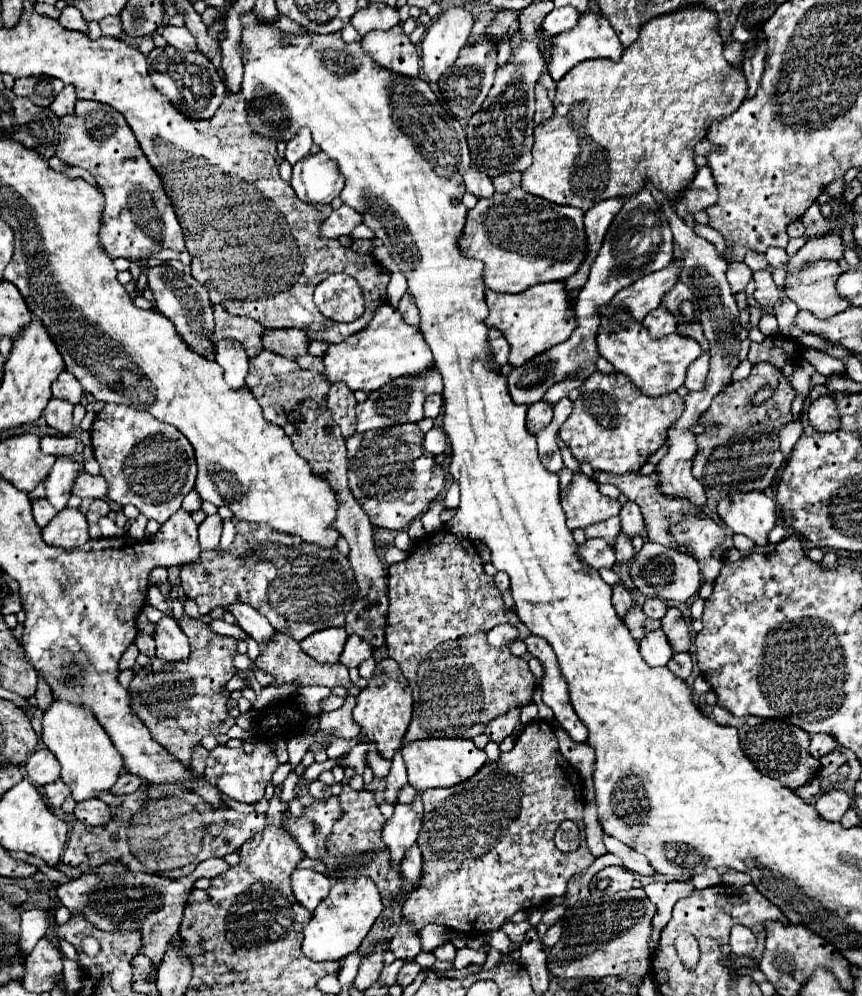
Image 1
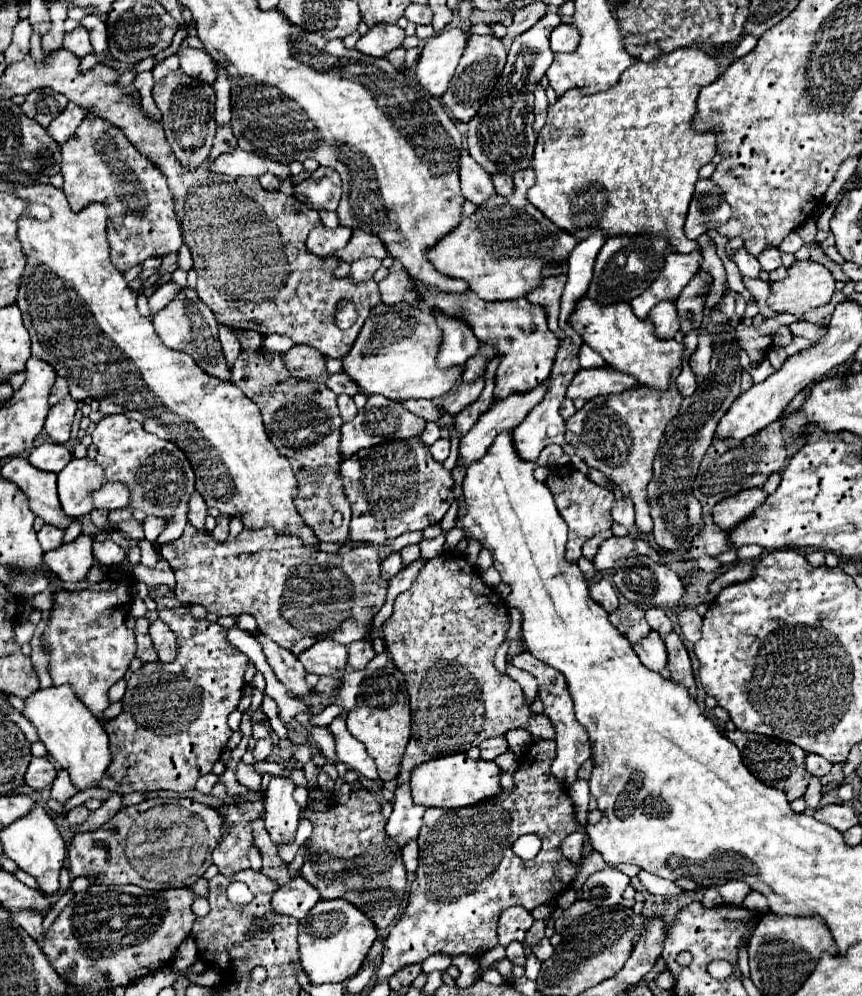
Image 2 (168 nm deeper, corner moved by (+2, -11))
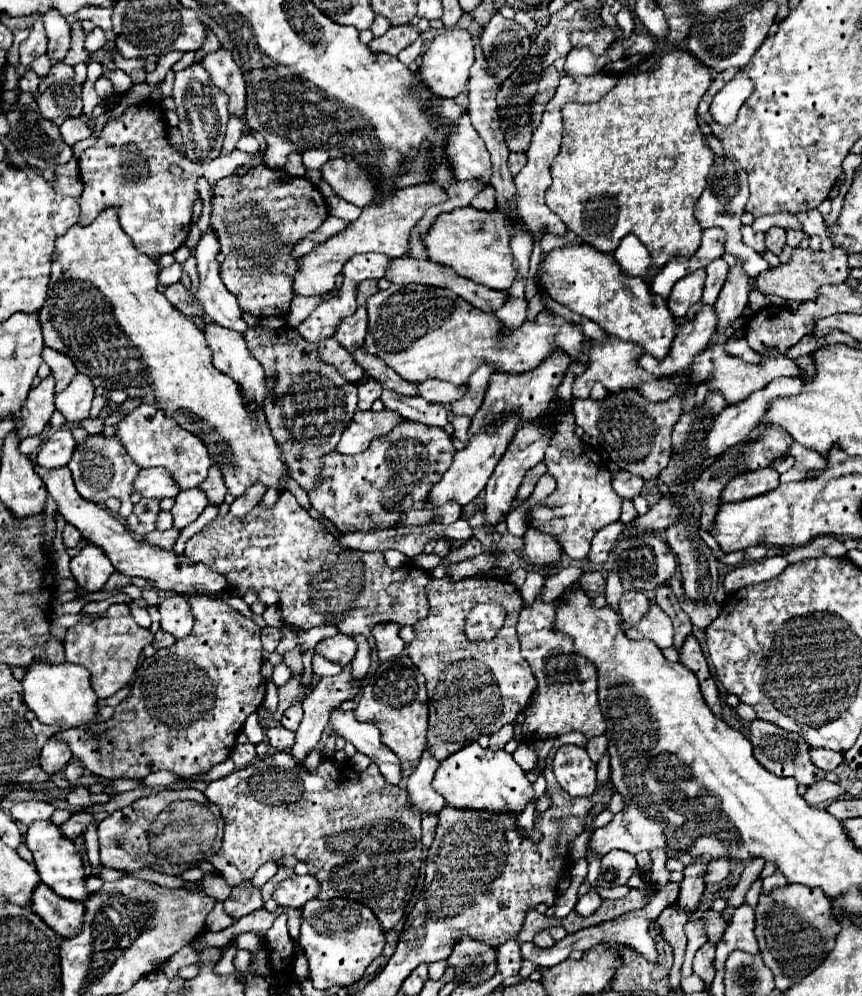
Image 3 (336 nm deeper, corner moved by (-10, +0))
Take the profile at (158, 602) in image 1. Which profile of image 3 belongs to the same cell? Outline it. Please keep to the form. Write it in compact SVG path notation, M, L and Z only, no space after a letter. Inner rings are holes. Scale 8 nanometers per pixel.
M192 594L192 596L188 596L188 604L190 604L192 614L194 614L194 628L192 628L190 636L188 636L186 640L182 640L182 642L176 642L172 648L158 650L152 658L144 658L144 660L142 660L142 664L140 664L138 670L136 670L136 680L134 680L134 684L132 684L132 690L130 690L128 698L122 700L122 702L116 706L116 712L114 712L114 716L112 716L108 722L104 722L100 728L94 728L94 730L106 730L106 734L108 734L106 742L96 742L96 740L88 738L88 736L82 732L82 728L80 728L80 730L76 730L76 728L60 730L60 732L56 732L56 734L52 736L52 738L56 738L56 740L66 740L68 746L70 746L70 750L72 750L72 754L74 754L80 762L84 762L84 766L86 766L92 774L96 774L96 776L100 776L100 778L132 778L132 780L142 780L142 778L148 776L150 772L168 770L168 772L174 772L176 776L180 776L182 780L192 780L192 778L196 778L196 776L202 776L202 774L210 772L216 764L224 762L224 760L230 756L230 752L232 752L232 748L234 748L234 744L236 744L236 736L240 734L246 716L252 714L252 712L256 712L256 708L262 704L264 692L266 692L266 682L264 682L264 678L262 678L262 674L260 674L260 668L262 668L260 628L254 624L254 620L242 616L238 610L230 608L228 604L224 604L222 600L212 598L212 596Z

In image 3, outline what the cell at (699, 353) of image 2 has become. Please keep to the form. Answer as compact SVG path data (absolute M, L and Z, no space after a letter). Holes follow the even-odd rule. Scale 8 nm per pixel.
M740 262L738 266L728 274L728 280L714 304L716 308L716 334L724 334L728 326L732 326L732 322L742 314L742 310L748 304L748 276L742 270Z

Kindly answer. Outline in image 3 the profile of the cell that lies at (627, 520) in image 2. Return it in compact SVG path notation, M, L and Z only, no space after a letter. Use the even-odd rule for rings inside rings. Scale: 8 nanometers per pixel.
M620 472L612 476L612 486L616 494L622 496L624 500L634 500L642 492L644 482L640 476L630 476L630 472Z

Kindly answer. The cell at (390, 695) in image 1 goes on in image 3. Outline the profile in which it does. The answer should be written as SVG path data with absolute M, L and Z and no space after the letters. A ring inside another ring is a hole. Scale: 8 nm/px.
M408 656L390 658L386 662L376 664L368 672L354 716L362 722L372 722L378 726L382 734L382 744L386 744L400 758L402 770L414 770L418 766L426 744L428 696L424 676Z

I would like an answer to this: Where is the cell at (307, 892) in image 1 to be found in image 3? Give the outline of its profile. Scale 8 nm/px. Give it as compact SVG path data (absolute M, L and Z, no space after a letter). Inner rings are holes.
M292 874L274 890L274 898L284 908L302 908L308 900L316 898L318 892L318 880L312 874Z

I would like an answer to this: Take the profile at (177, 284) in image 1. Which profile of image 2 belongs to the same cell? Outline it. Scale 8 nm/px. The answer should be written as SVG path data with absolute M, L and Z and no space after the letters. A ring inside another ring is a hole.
M182 289L178 293L178 297L164 307L162 311L158 311L152 319L156 333L160 335L160 339L164 341L166 347L178 349L178 351L186 351L188 355L194 357L194 361L212 377L218 377L222 381L230 381L230 367L226 367L226 359L222 355L222 345L218 343L218 325L216 325L216 317L214 313L208 309L208 305L204 305L200 301L200 297L196 295L194 289Z

